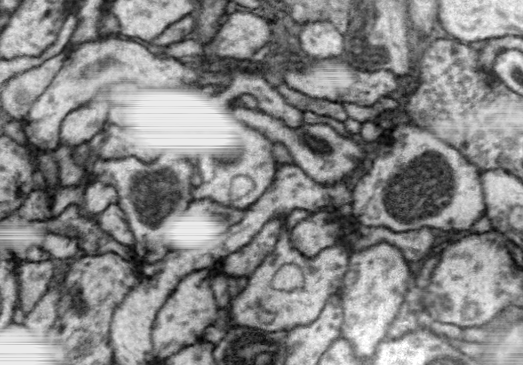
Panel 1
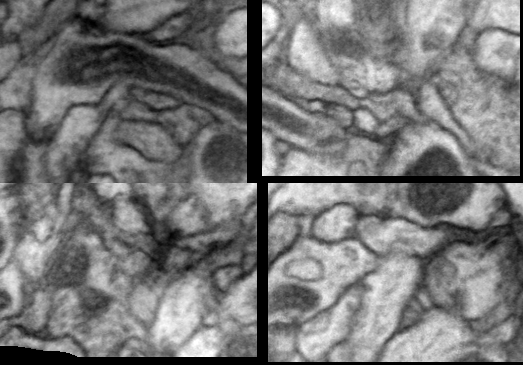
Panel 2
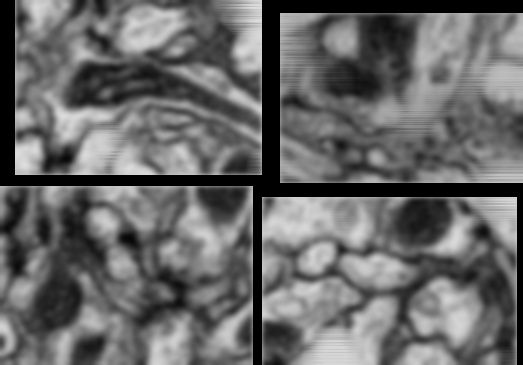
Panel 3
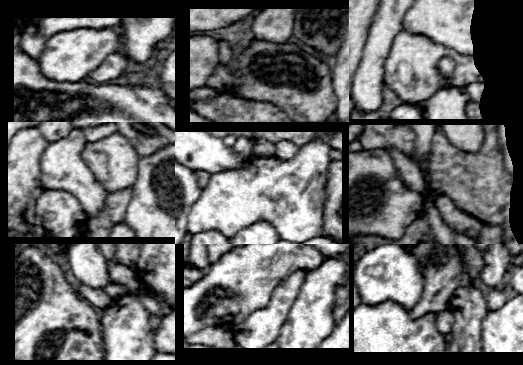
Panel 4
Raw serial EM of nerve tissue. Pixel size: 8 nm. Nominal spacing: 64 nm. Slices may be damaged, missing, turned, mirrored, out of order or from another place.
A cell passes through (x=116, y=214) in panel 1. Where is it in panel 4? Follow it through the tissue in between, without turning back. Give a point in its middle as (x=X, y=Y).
(x=91, y=268)

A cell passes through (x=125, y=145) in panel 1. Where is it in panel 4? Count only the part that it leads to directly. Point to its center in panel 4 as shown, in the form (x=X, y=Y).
(x=113, y=160)

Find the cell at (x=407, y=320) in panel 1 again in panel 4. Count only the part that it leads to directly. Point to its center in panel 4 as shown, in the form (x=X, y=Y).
(x=343, y=303)

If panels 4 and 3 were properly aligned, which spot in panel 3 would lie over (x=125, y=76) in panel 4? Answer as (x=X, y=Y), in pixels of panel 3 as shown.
(x=190, y=55)

